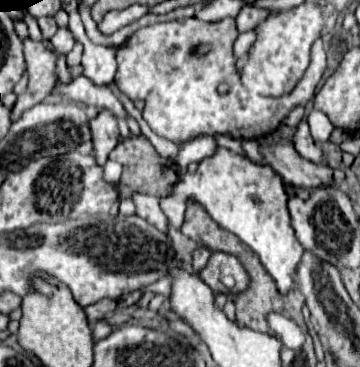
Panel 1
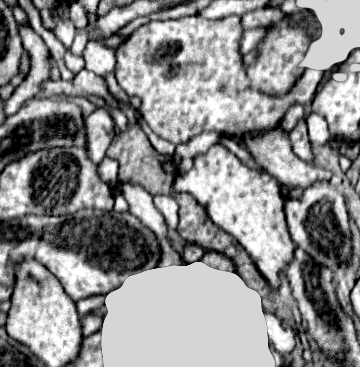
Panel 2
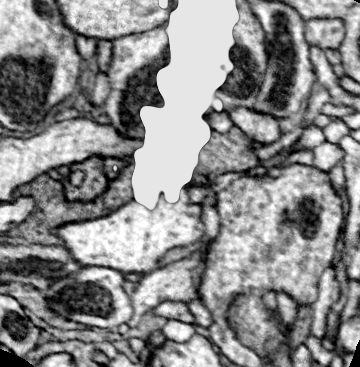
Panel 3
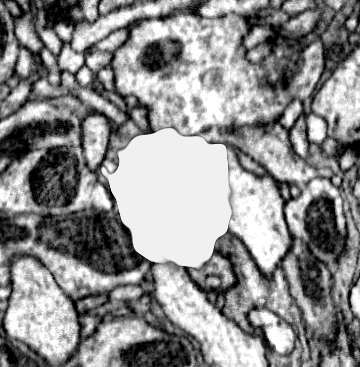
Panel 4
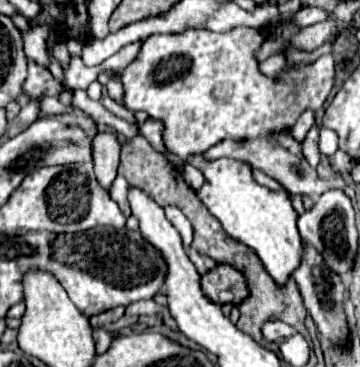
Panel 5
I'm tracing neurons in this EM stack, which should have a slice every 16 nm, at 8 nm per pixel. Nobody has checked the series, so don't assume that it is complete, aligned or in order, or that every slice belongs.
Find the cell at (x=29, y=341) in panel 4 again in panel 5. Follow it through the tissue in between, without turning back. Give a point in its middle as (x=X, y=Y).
(x=53, y=330)

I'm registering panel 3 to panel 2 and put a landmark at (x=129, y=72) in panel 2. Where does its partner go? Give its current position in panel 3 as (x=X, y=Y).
(x=302, y=179)

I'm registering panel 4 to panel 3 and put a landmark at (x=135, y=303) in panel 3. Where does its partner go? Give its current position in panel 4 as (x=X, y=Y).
(x=307, y=179)

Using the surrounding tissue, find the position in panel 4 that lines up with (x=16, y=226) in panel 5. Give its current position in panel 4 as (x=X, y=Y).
(x=2, y=208)

